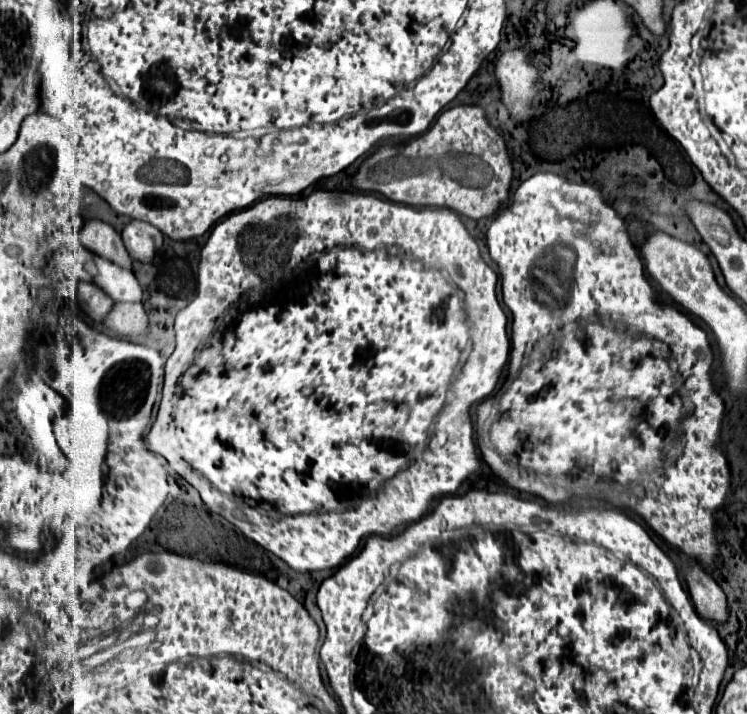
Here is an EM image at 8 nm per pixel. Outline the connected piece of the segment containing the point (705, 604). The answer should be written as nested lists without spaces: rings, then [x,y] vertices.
[[[685,563],[683,565],[683,575],[689,587],[689,595],[697,607],[697,611],[701,611],[701,617],[705,619],[713,619],[713,621],[727,621],[727,599],[725,593],[721,591],[721,587],[711,579],[711,575],[707,575],[701,567]]]

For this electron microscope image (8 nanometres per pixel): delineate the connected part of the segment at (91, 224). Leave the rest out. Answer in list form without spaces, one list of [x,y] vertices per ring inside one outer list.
[[[89,219],[79,231],[79,235],[81,235],[81,243],[89,251],[105,259],[113,259],[115,263],[121,263],[123,267],[131,269],[131,257],[121,241],[121,235],[109,223],[99,219]]]

